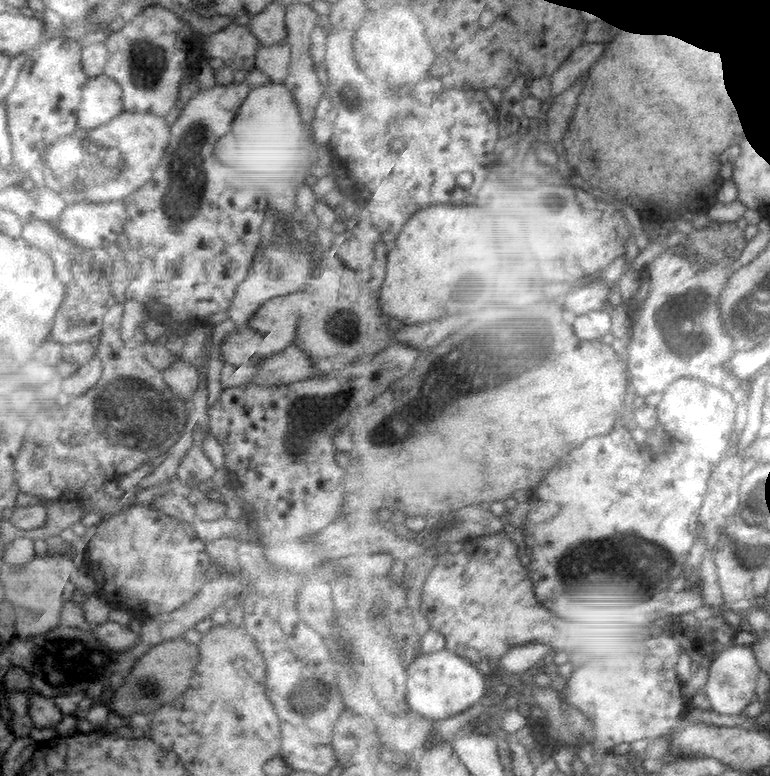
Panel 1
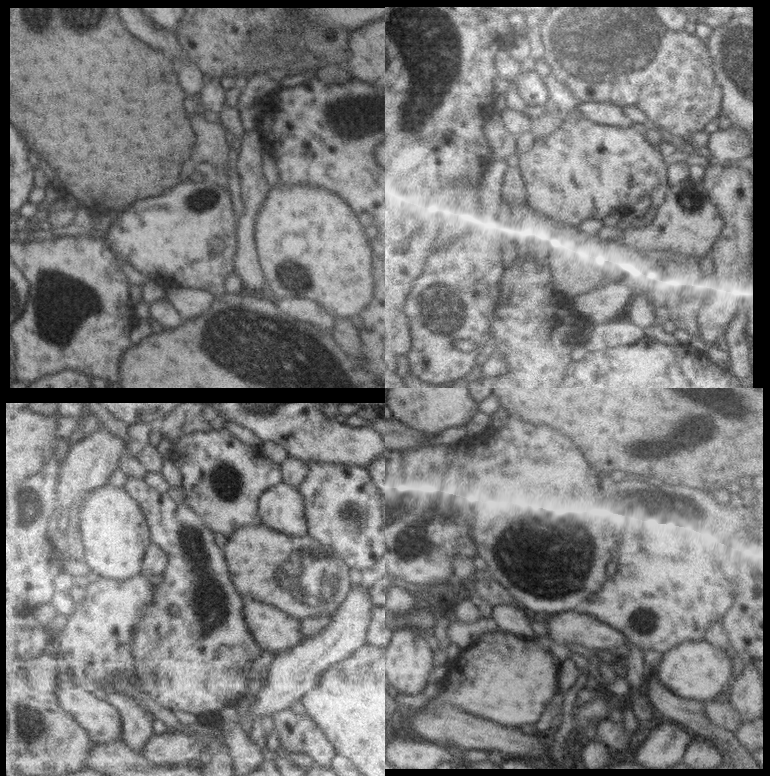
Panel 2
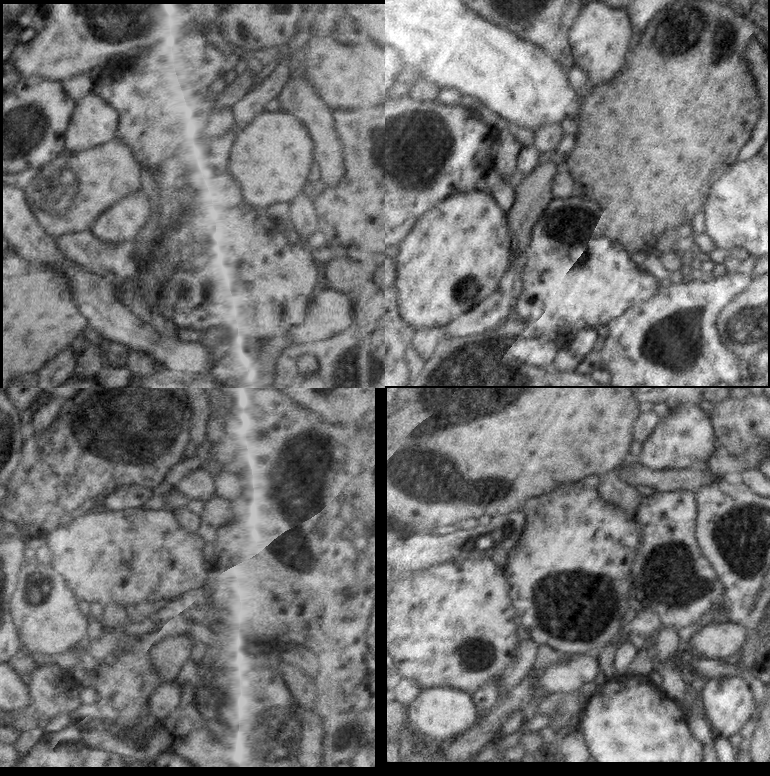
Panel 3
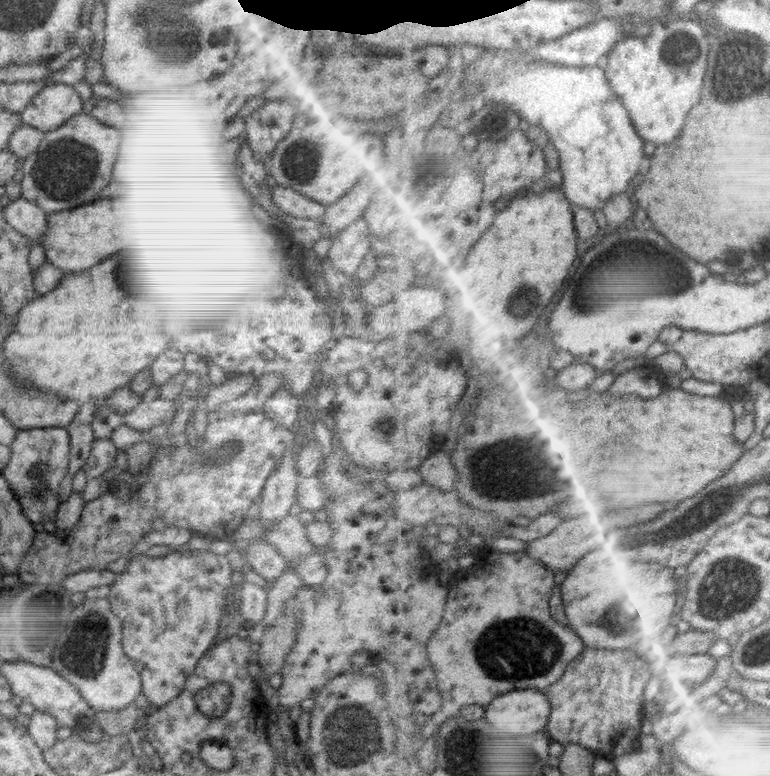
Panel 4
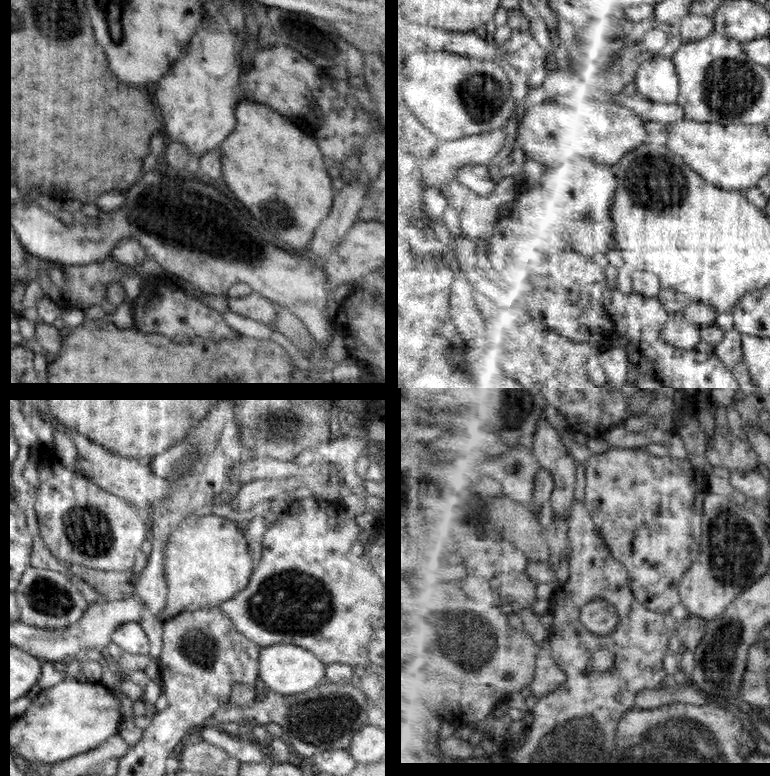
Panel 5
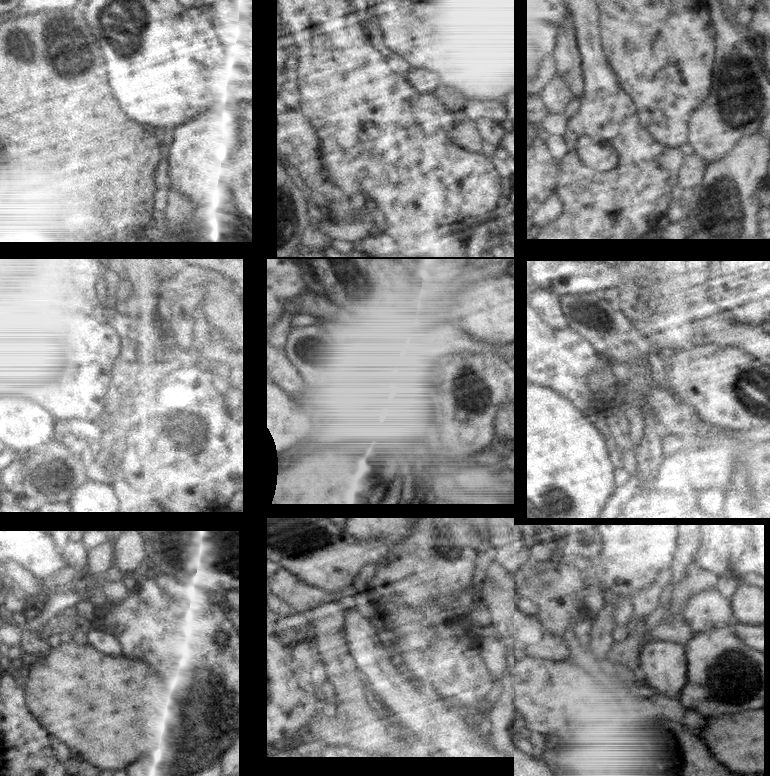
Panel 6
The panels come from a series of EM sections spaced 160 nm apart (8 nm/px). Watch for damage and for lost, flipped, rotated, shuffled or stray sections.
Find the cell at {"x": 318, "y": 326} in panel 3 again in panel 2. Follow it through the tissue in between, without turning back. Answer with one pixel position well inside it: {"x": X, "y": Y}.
{"x": 104, "y": 721}

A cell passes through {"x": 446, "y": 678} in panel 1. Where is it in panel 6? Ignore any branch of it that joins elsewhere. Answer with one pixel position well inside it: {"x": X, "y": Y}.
{"x": 21, "y": 424}

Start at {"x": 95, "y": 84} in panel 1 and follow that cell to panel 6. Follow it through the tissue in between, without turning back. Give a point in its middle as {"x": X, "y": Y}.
{"x": 665, "y": 663}

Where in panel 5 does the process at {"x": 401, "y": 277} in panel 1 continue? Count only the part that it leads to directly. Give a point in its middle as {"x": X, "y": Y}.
{"x": 278, "y": 171}

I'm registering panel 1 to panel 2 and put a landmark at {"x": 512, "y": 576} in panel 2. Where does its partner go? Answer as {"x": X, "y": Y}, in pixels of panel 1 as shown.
{"x": 636, "y": 591}

